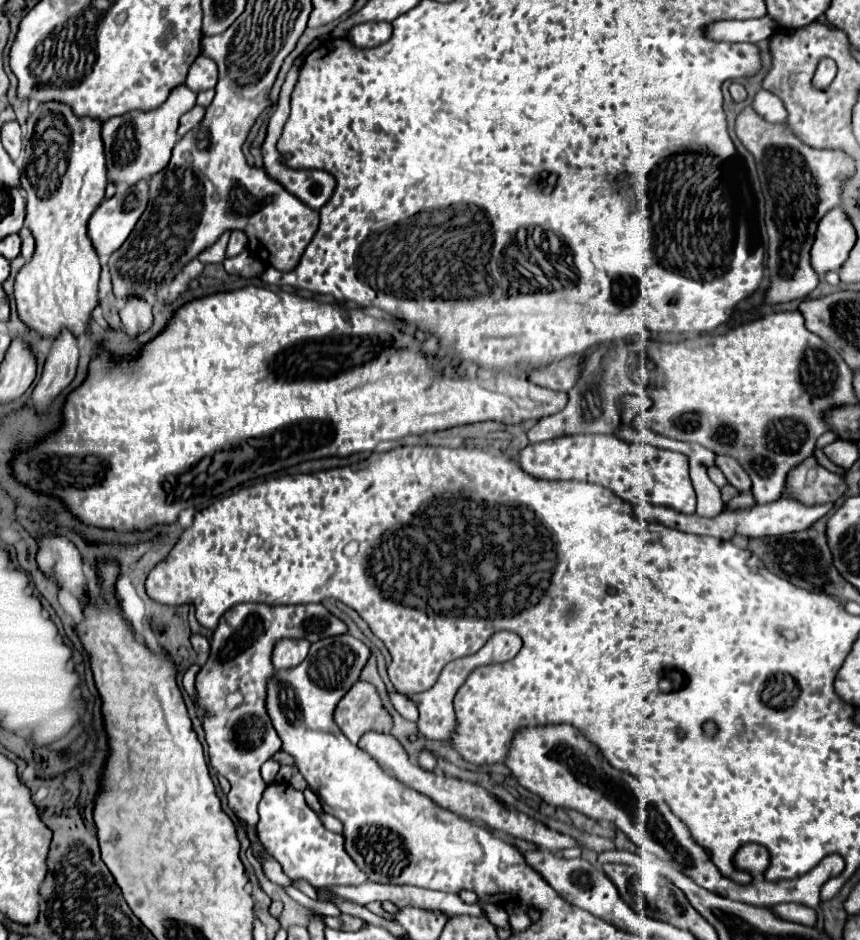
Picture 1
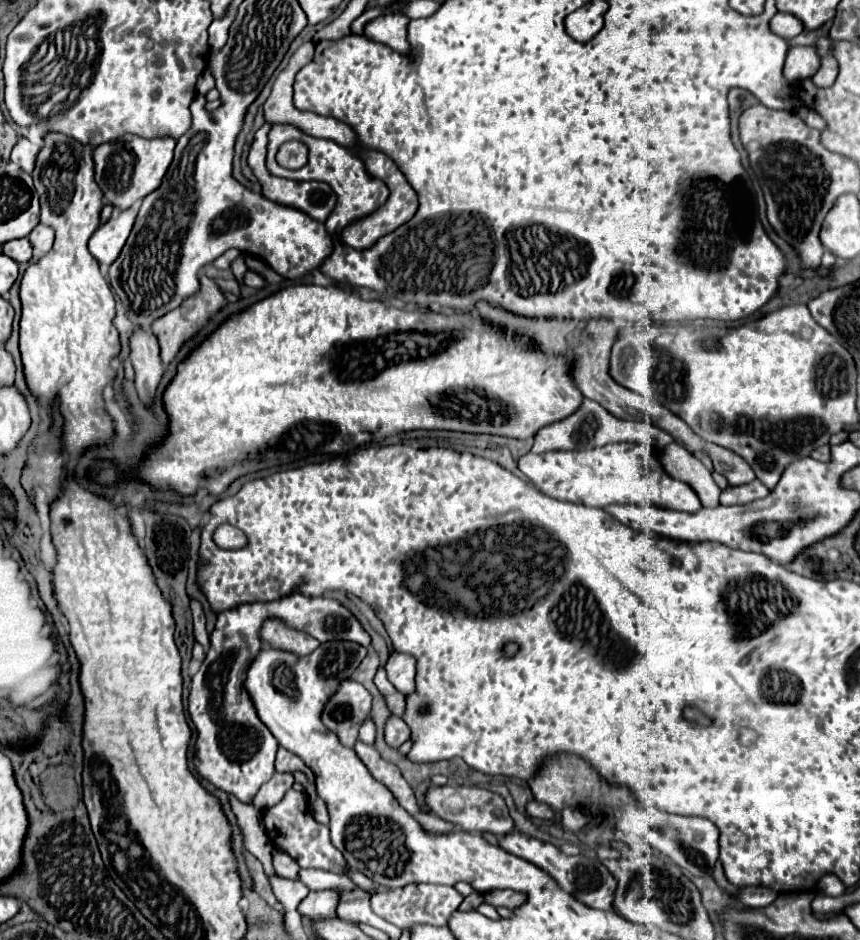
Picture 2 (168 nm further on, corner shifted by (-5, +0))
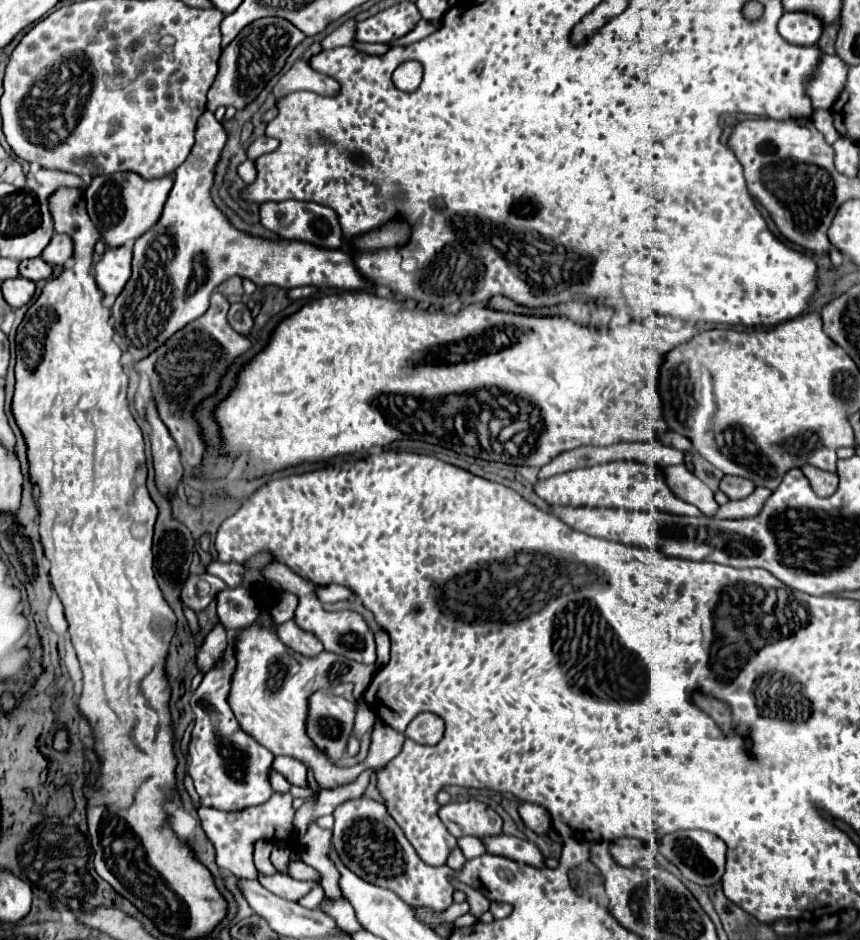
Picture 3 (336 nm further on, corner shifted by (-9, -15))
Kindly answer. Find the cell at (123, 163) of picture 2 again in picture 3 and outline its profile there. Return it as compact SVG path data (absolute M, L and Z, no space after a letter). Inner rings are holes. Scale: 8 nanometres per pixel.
M118 171L118 175L94 177L86 189L88 215L96 223L106 245L120 247L144 235L158 221L172 183L174 181L170 175L162 179L142 179L132 171Z

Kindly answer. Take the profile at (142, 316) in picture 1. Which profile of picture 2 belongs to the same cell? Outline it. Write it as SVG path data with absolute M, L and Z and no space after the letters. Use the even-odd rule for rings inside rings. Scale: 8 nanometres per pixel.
M136 330L136 334L130 340L130 360L136 370L136 390L138 398L150 406L154 400L154 392L160 384L162 378L162 362L160 362L160 352L158 352L158 340L150 336L146 330Z

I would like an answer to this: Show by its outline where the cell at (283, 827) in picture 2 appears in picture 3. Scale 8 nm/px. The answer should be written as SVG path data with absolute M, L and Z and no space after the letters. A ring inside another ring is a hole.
M274 793L266 803L248 807L236 813L200 807L198 809L202 829L206 831L208 839L216 847L216 863L220 869L226 869L234 873L240 879L258 879L258 874L253 861L254 843L258 839L264 841L278 841L278 843L290 843L294 835L294 815L296 809L292 807L292 795L290 793Z

